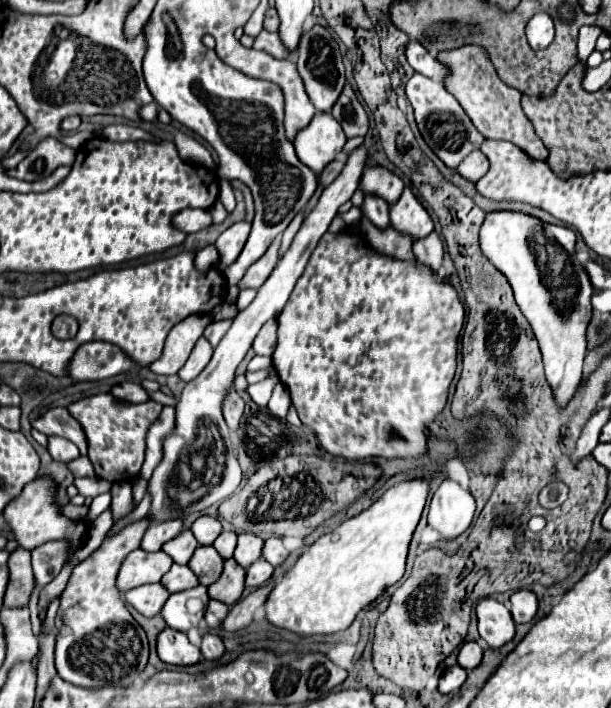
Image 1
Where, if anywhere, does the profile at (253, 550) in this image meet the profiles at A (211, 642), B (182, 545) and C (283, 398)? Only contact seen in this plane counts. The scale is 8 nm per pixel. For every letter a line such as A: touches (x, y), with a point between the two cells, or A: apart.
A: apart
B: apart
C: apart

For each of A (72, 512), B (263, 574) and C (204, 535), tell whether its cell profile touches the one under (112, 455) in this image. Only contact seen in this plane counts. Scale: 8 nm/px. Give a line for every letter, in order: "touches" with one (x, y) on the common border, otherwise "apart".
A: apart
B: apart
C: apart

